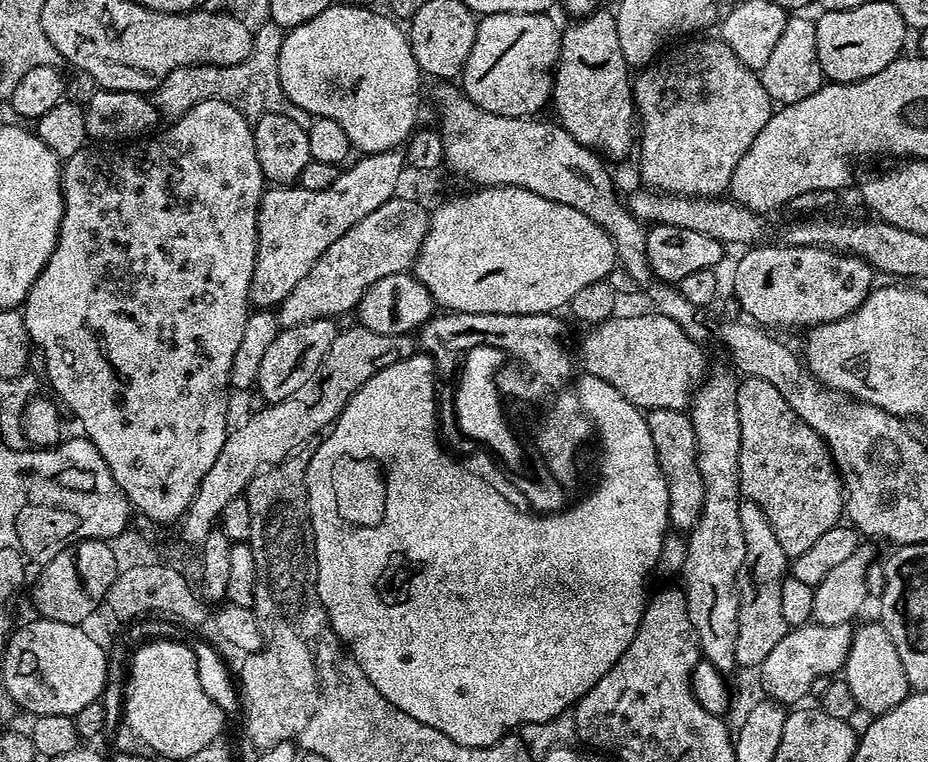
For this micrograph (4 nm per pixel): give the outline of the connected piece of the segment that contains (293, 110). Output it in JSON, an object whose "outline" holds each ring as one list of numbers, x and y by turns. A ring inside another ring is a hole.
{"outline":[[265,22,255,29,252,38,252,53,237,64,217,66,216,64,188,64,184,68,166,74,166,78,156,87,154,103,161,117,175,118,186,114,195,104,203,100,221,100,230,102,250,122,266,114,282,114,286,118,294,118,298,126,309,128,313,116,302,106,294,106,286,98,282,90,282,82,278,78,278,54,282,50,282,42,286,35,285,29,277,24]]}

